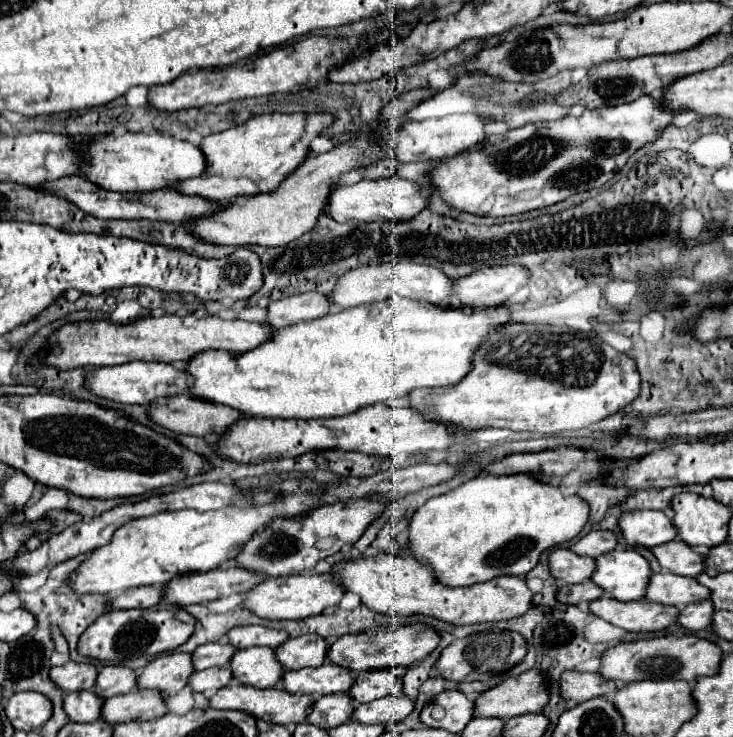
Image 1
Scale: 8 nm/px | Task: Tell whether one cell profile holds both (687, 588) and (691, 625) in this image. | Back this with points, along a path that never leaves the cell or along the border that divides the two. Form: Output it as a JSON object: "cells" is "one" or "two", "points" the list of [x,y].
{"cells":"two","points":[[680,611],[682,611],[684,607],[687,607],[692,603],[711,600]]}

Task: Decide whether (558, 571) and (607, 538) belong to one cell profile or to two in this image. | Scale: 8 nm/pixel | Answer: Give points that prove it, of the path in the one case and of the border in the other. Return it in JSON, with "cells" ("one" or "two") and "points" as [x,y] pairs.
{"cells":"two","points":[[570,548],[572,551],[574,551],[574,553],[577,553],[578,555],[588,556],[589,558],[596,558]]}

